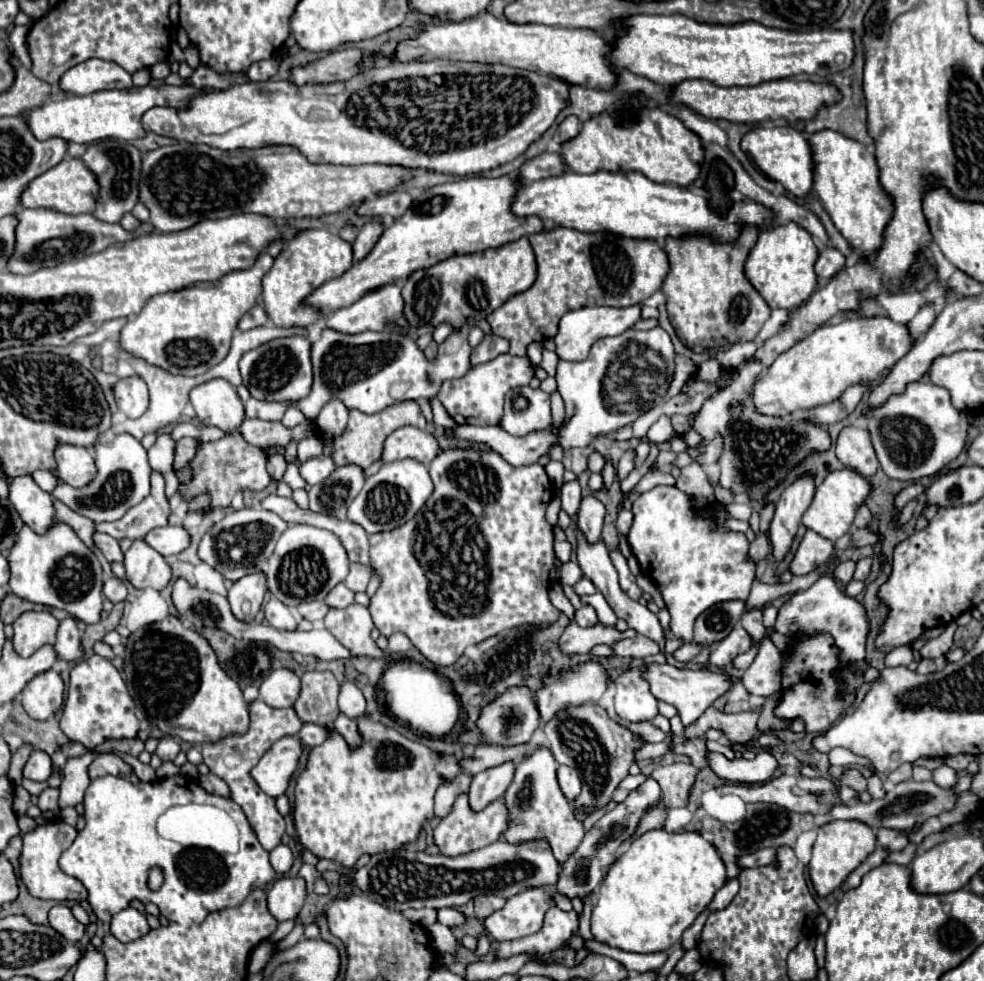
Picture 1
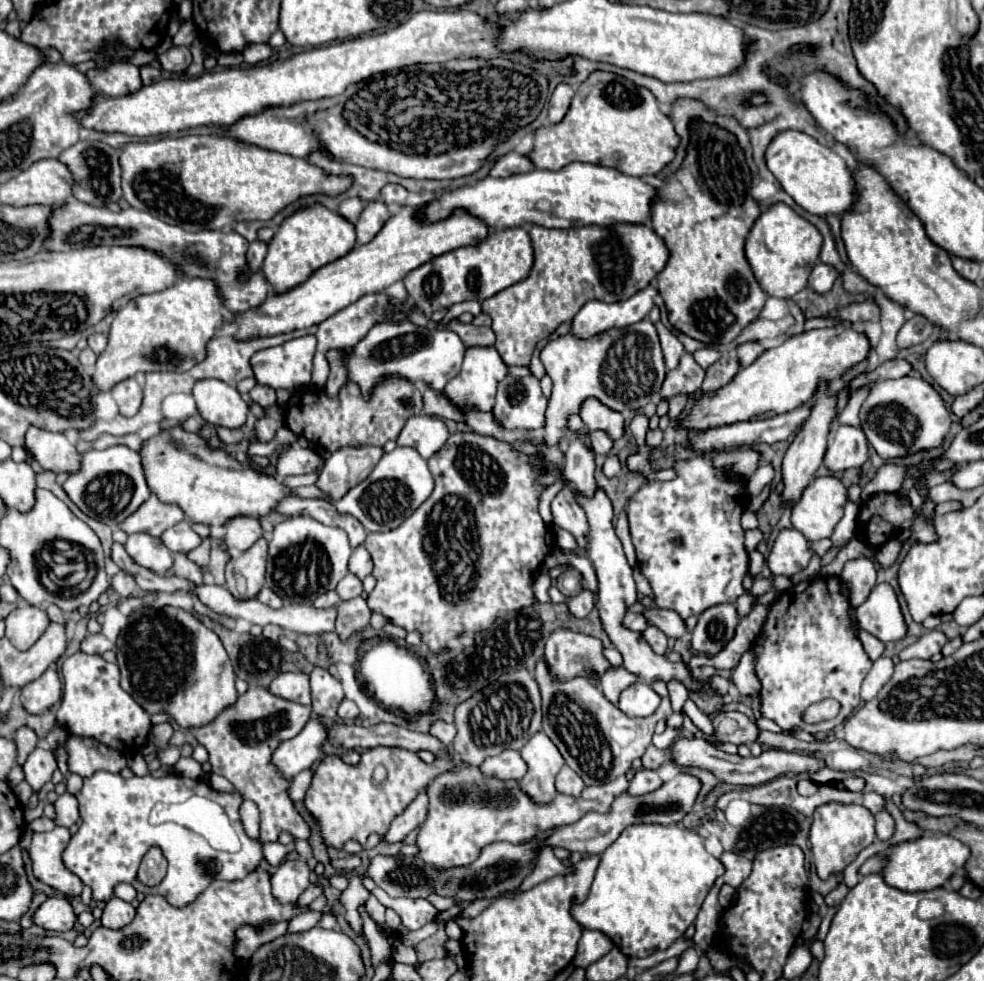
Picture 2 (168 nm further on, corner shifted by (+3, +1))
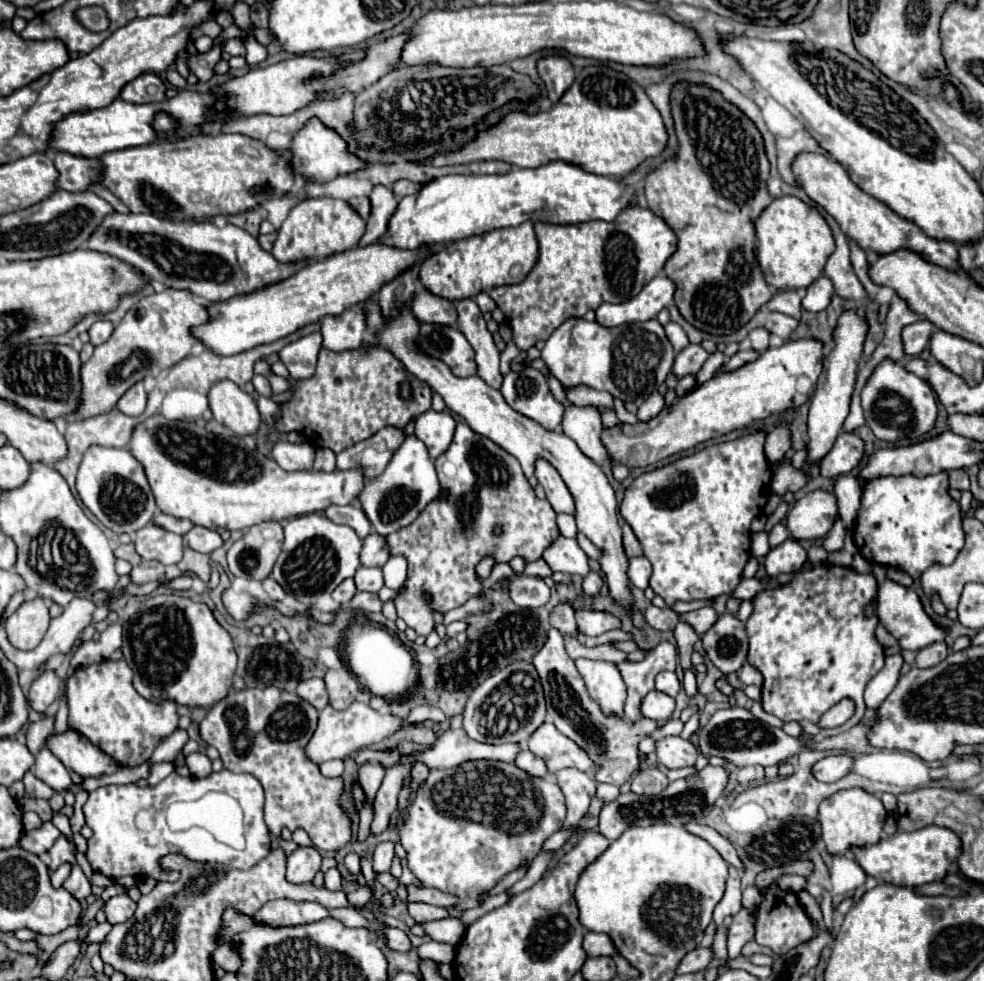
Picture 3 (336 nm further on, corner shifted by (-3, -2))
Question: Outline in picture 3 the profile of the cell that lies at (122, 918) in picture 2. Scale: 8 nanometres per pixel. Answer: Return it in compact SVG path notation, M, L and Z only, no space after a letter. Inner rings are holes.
M123 893L123 895L117 895L117 897L111 897L111 899L105 903L105 907L103 907L103 911L105 911L105 915L107 915L107 921L109 921L111 925L129 921L129 919L133 917L135 909L137 909L137 903L135 903L129 895L125 895L125 893Z

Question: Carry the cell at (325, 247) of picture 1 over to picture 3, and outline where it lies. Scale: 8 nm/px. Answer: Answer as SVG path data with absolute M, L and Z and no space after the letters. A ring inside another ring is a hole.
M305 199L291 209L281 229L277 231L277 241L273 243L271 255L281 263L297 261L319 261L343 251L357 247L359 239L365 233L365 221L357 215L347 201L341 199Z

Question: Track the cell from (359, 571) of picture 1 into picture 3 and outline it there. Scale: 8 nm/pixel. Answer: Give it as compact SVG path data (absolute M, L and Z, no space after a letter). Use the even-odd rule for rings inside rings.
M371 533L365 541L363 541L363 549L361 549L361 565L365 567L383 567L389 559L389 551L387 551L387 543L385 537Z

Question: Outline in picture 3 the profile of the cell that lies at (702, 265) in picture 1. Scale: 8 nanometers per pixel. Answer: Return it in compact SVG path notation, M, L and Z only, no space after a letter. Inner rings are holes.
M677 83L671 93L671 107L681 147L679 155L677 159L669 159L659 165L655 173L647 175L645 179L645 197L649 209L665 219L679 239L677 251L665 263L665 275L677 287L675 305L687 323L713 337L731 335L773 297L757 263L753 229L755 219L771 203L767 193L769 161L765 157L763 139L757 127L717 91L699 85L691 87L687 83Z

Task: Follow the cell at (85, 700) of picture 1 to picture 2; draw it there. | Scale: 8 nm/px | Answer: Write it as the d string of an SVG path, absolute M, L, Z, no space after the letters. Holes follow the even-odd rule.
M77 652L63 662L63 698L57 710L57 722L69 734L93 738L123 754L137 754L147 744L153 726L151 716L119 686L117 664L85 652Z

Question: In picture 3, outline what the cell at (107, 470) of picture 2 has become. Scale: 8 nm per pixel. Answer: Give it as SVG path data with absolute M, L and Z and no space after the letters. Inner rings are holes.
M99 445L89 447L77 473L77 493L83 505L115 533L135 533L145 527L157 511L143 465L127 449L109 449Z

